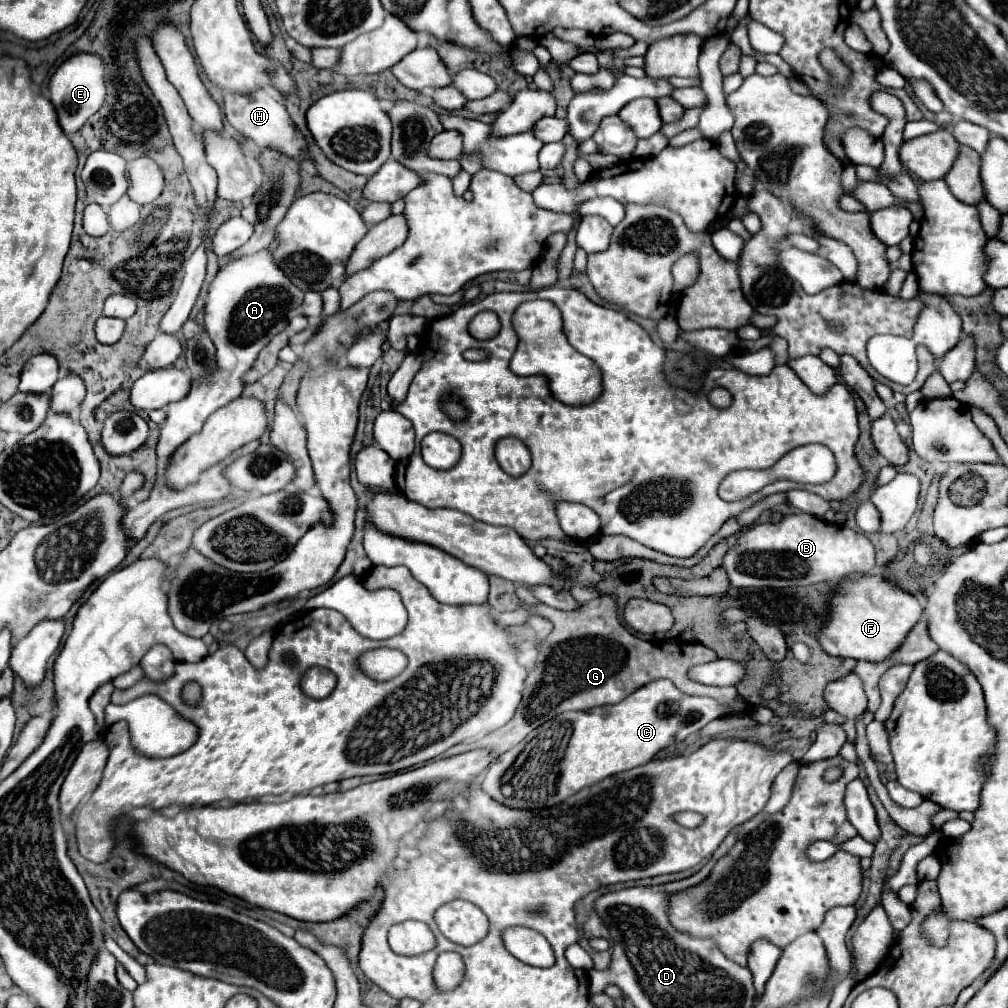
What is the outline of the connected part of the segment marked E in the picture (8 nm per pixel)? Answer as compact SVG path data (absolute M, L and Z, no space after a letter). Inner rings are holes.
M88 53L70 57L56 69L56 73L52 75L52 79L48 83L48 89L50 89L50 101L56 109L62 131L66 135L74 135L86 123L86 119L92 117L104 103L104 95L106 95L104 61L100 57L88 55Z

